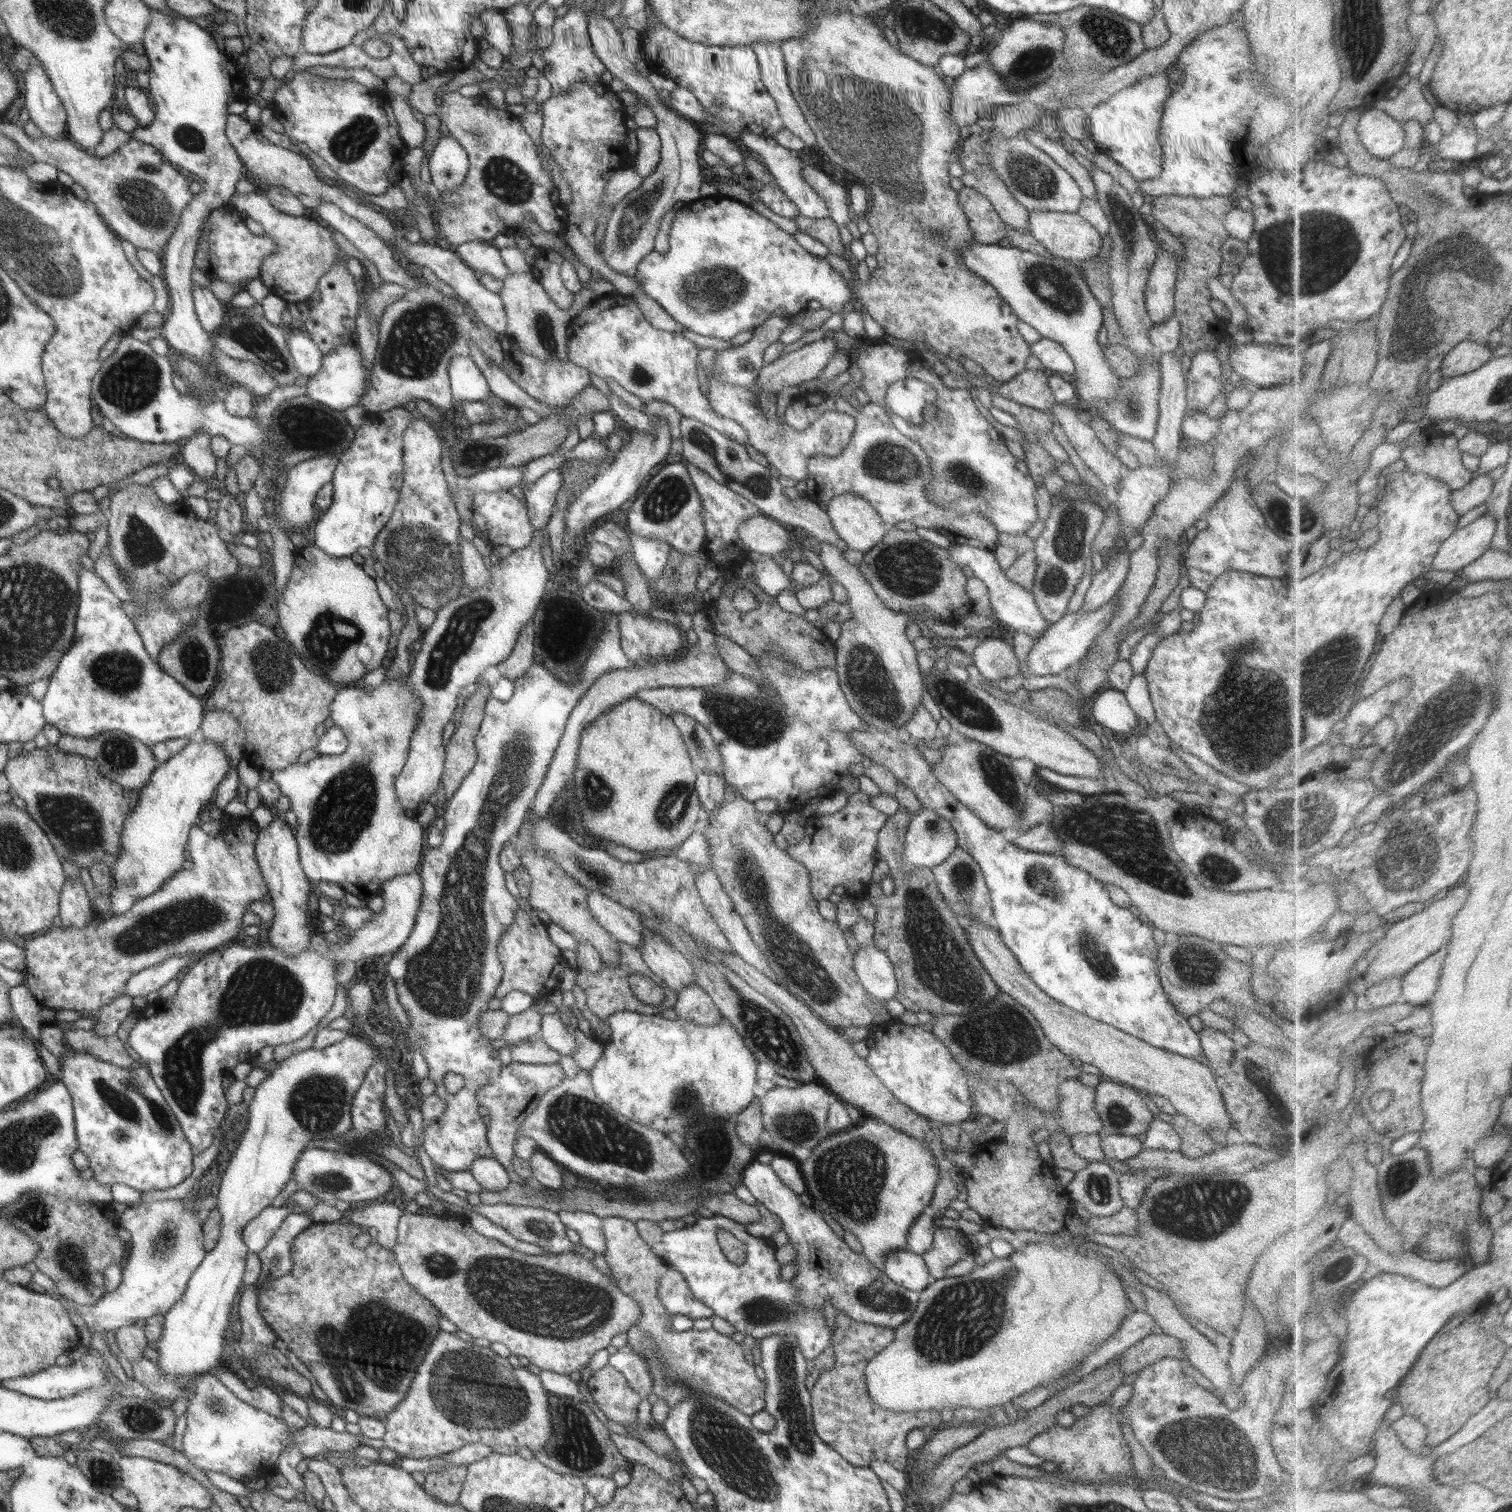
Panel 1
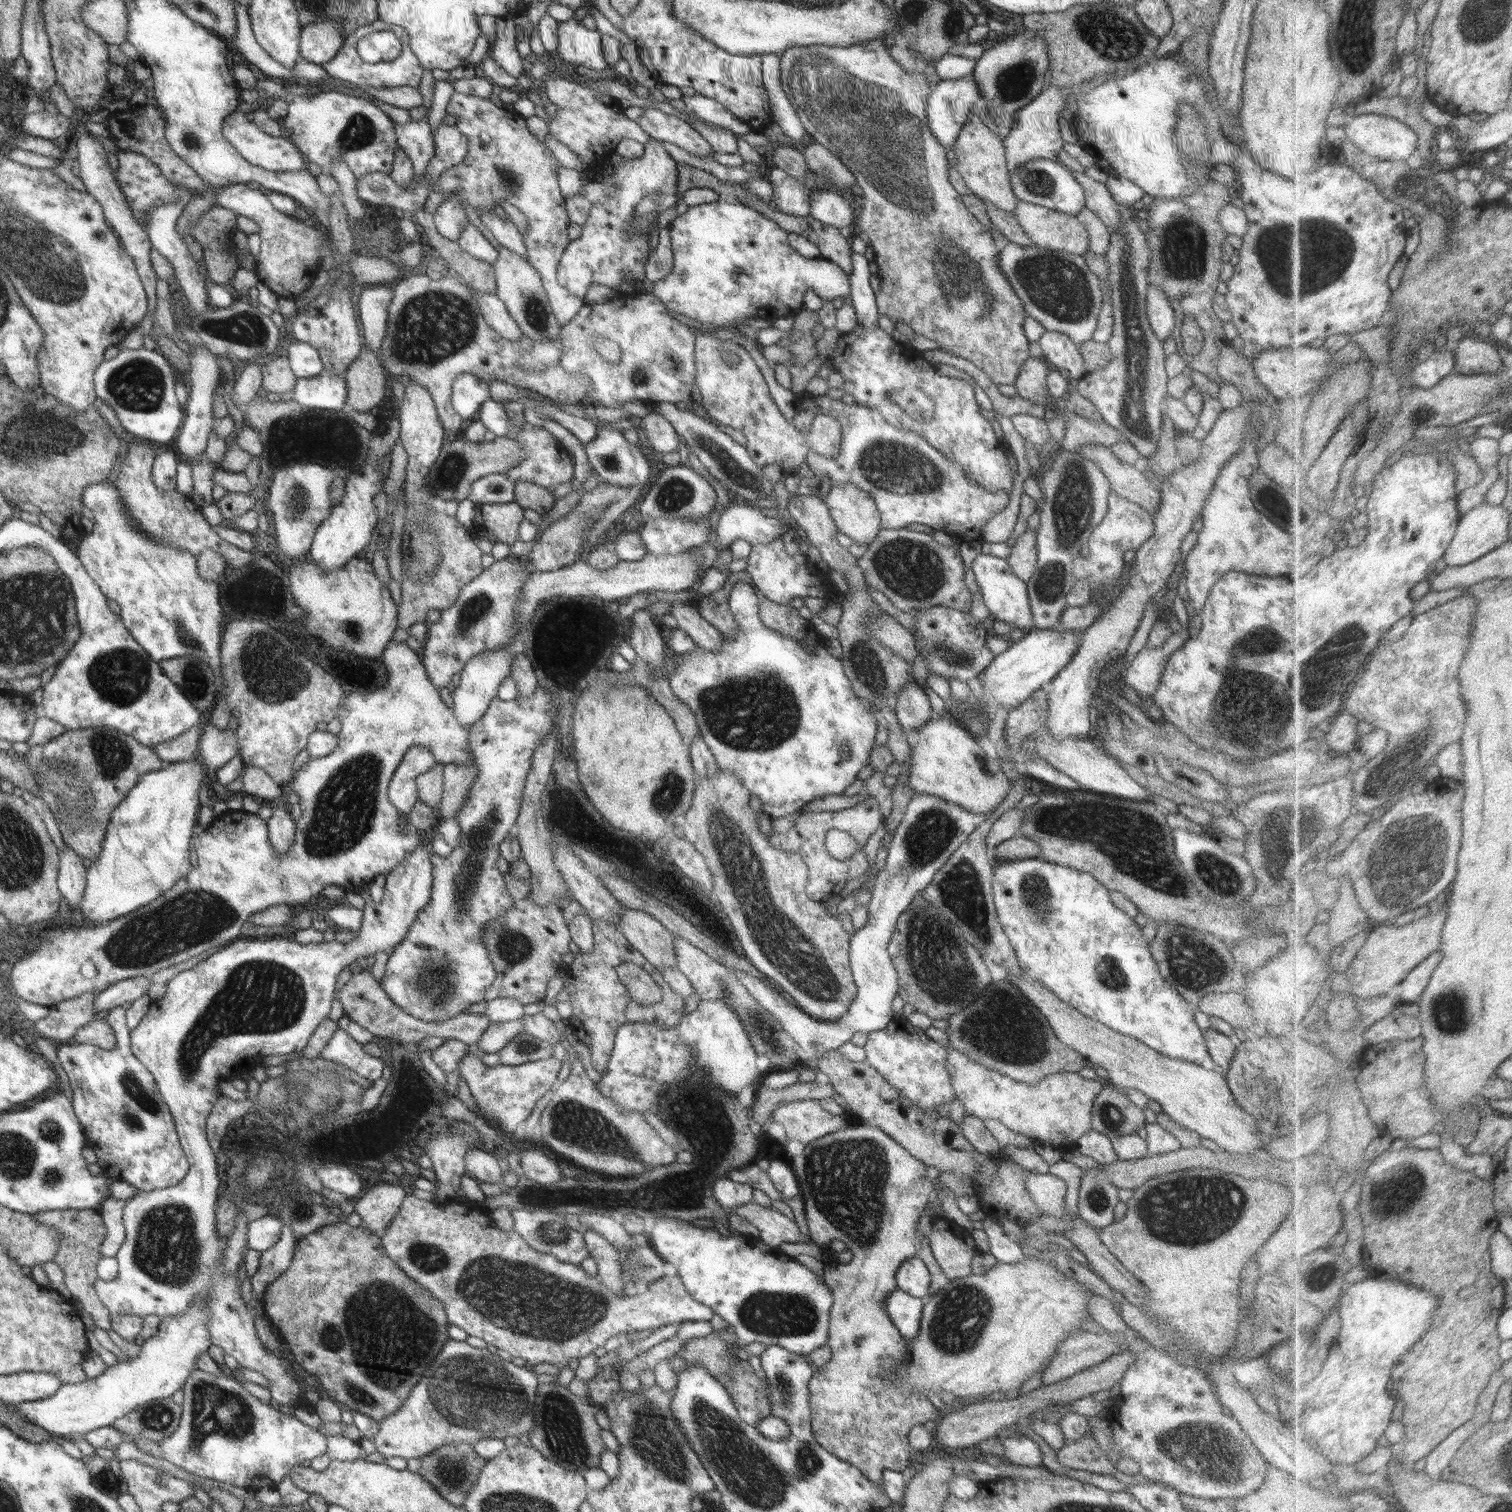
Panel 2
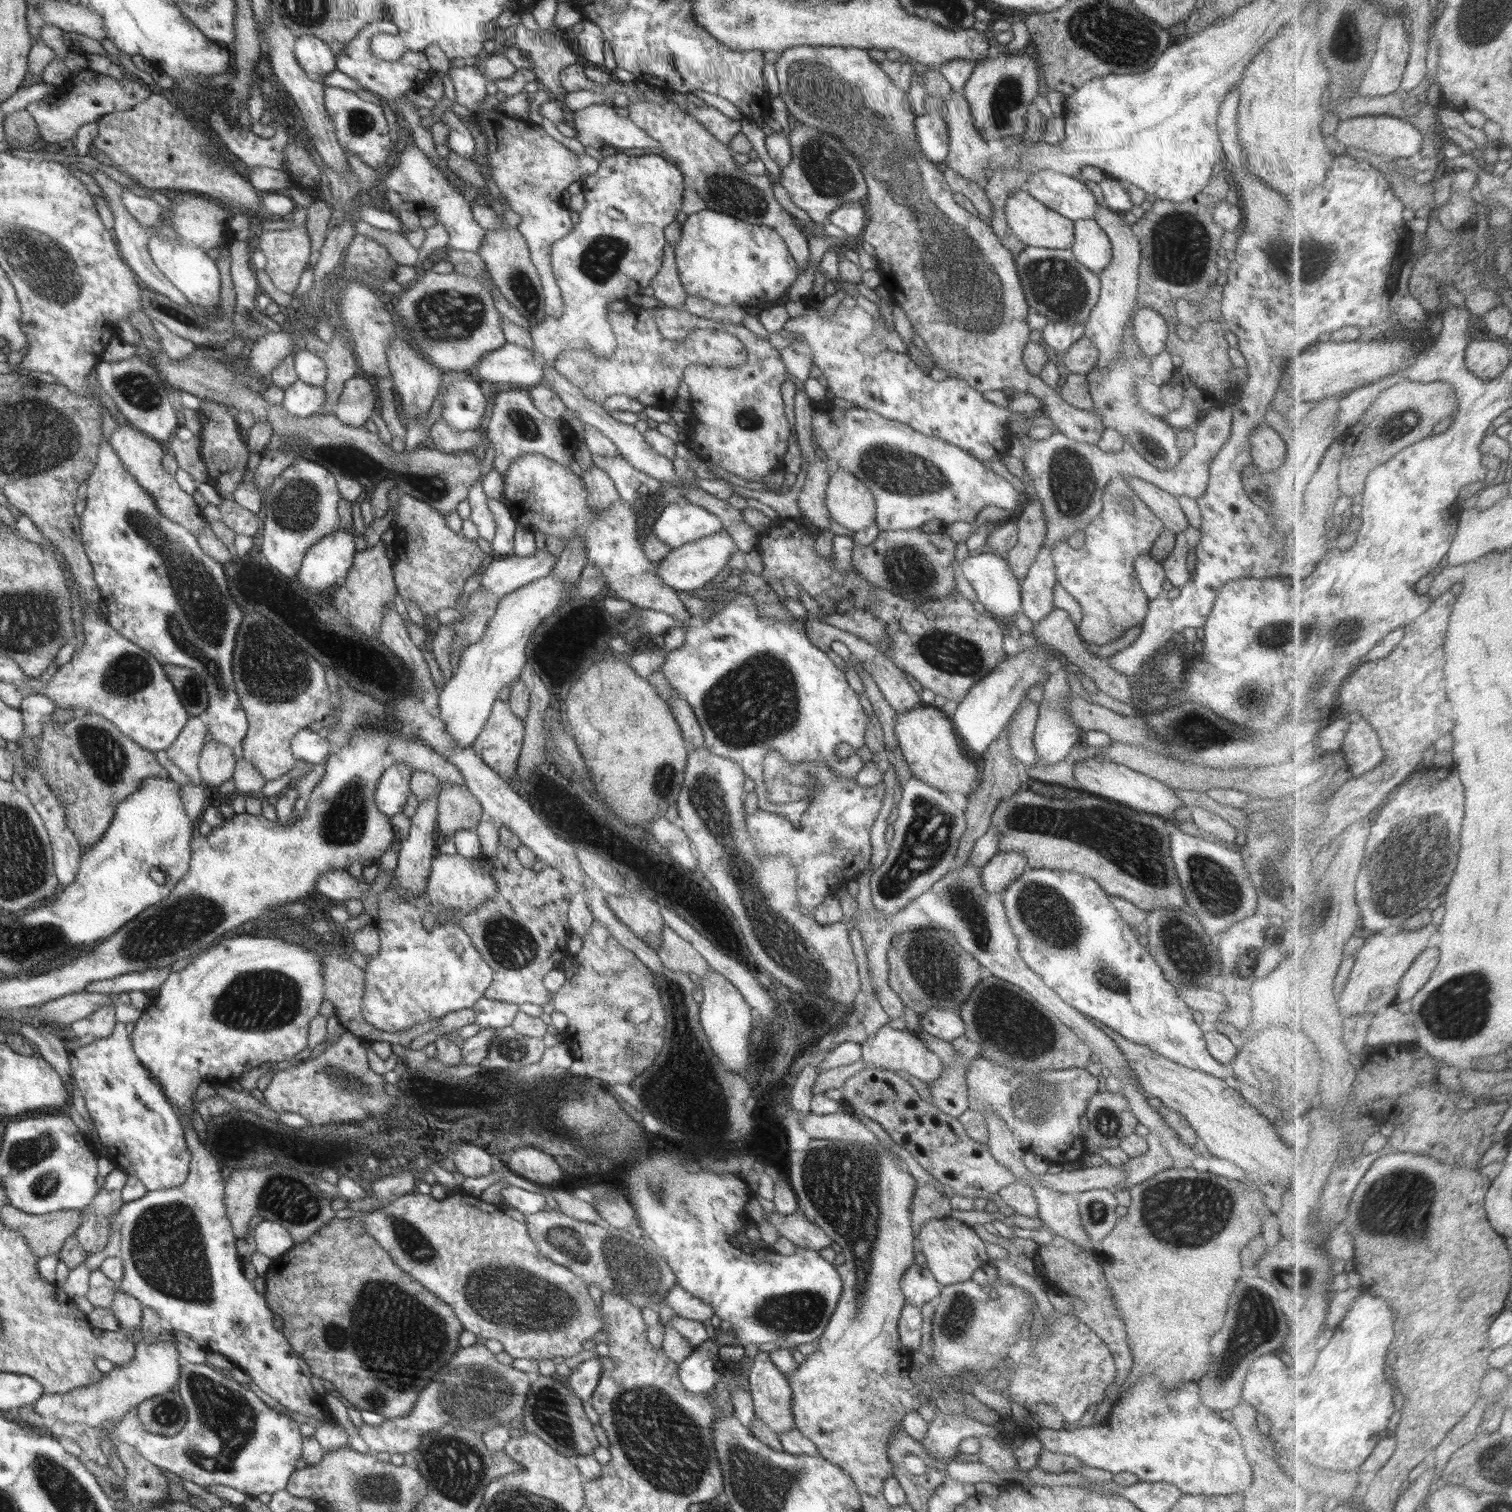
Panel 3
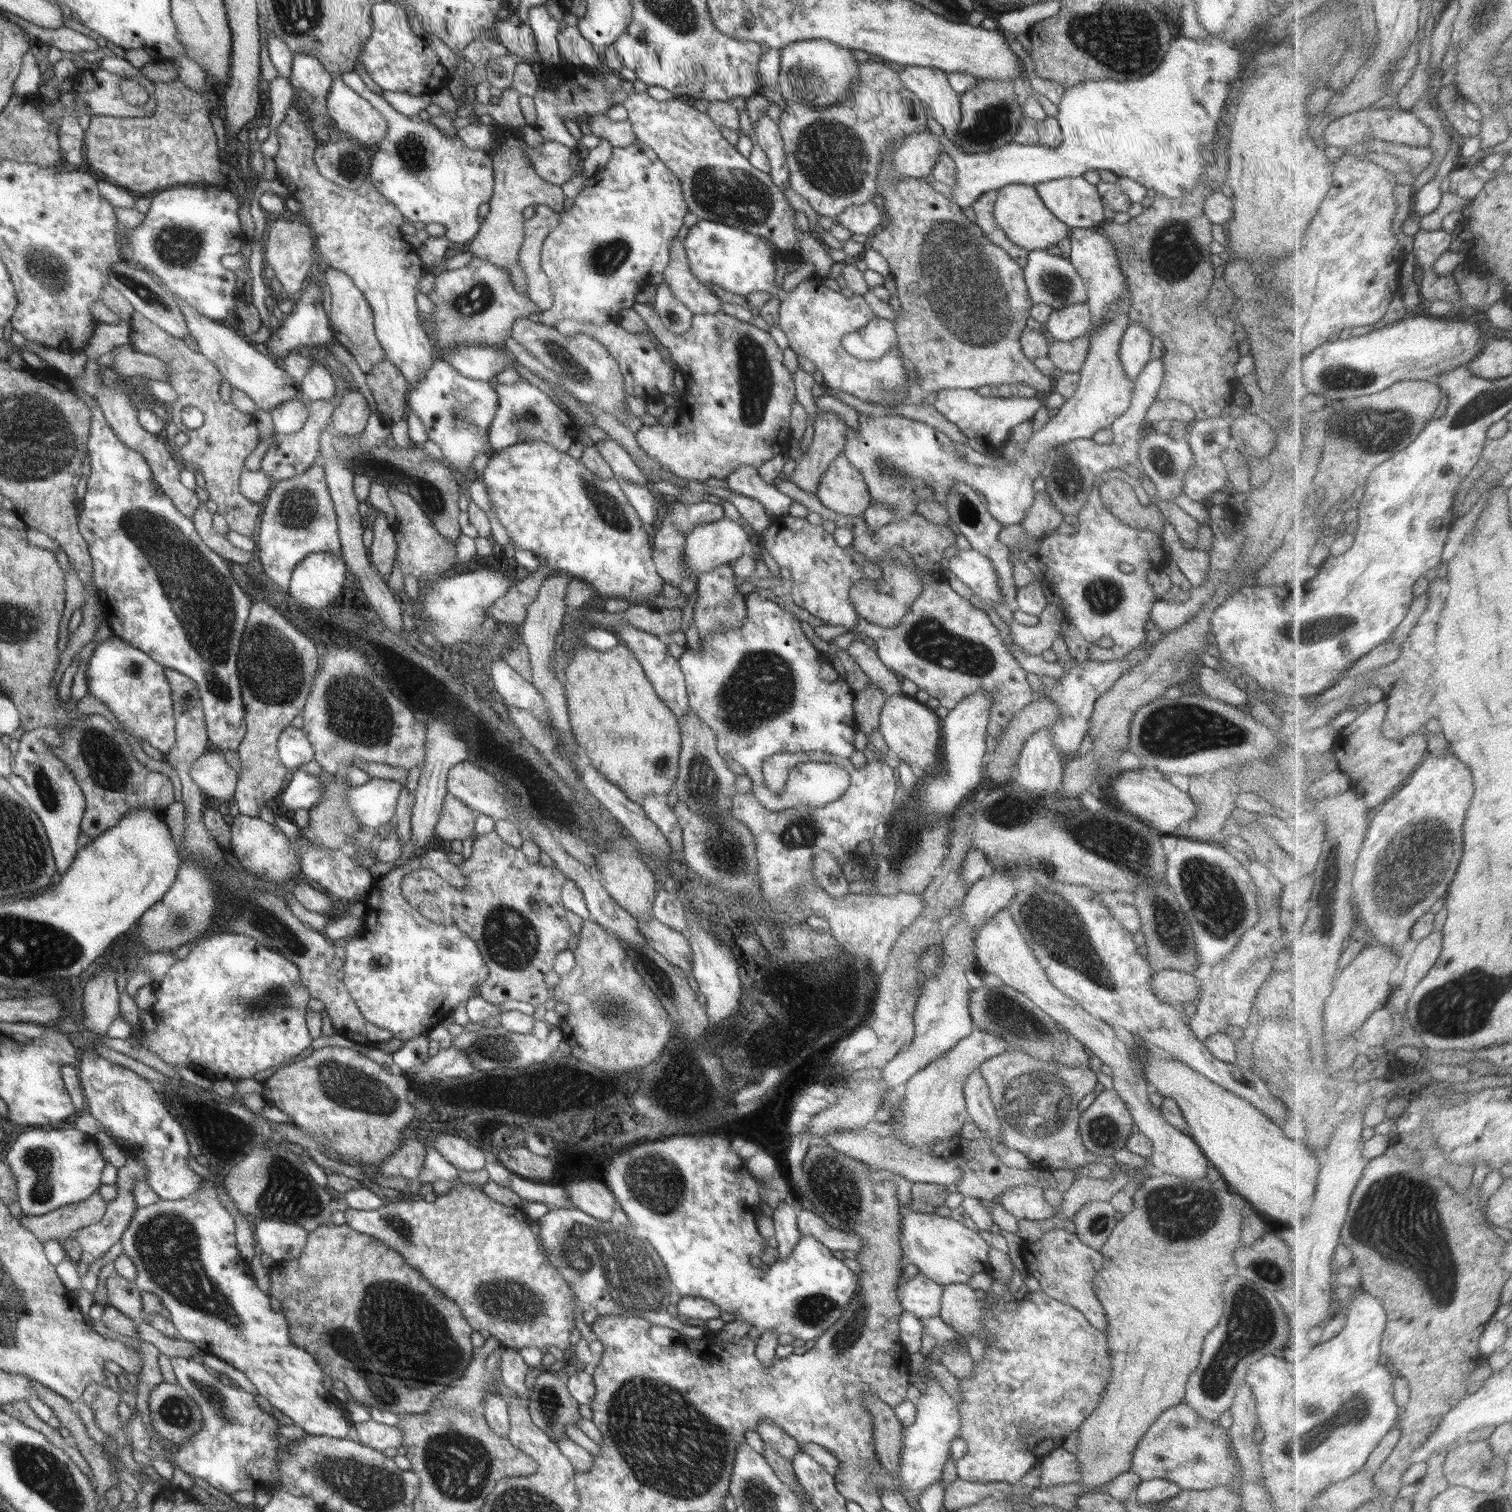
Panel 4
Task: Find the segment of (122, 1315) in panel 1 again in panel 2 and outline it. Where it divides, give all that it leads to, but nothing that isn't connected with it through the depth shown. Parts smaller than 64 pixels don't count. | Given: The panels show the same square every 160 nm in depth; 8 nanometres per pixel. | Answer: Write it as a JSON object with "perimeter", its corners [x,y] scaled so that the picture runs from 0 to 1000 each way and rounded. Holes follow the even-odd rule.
{"perimeter":[[[282,559],[278,560],[276,562],[273,562],[267,571],[262,573],[259,575],[258,577],[255,579],[253,594],[251,597],[248,597],[247,601],[241,601],[240,609],[239,614],[237,616],[237,619],[233,623],[230,624],[226,624],[225,623],[212,623],[211,624],[197,624],[197,623],[192,623],[192,622],[188,622],[188,620],[179,620],[179,622],[172,622],[171,620],[159,620],[156,621],[152,626],[143,630],[131,636],[130,639],[128,639],[126,642],[123,642],[120,643],[115,647],[112,651],[110,655],[110,658],[106,661],[102,662],[102,664],[99,665],[97,671],[95,672],[93,677],[88,680],[87,683],[87,695],[90,696],[90,698],[95,703],[99,708],[102,711],[103,715],[105,716],[106,724],[111,731],[112,731],[113,737],[116,740],[116,745],[118,747],[119,755],[120,755],[121,761],[124,763],[124,765],[126,767],[126,773],[123,778],[122,778],[121,782],[119,782],[118,784],[114,784],[110,786],[106,786],[106,788],[94,788],[90,792],[87,792],[83,794],[81,799],[81,809],[83,811],[83,821],[82,823],[79,825],[78,829],[76,833],[78,834],[79,839],[77,841],[77,845],[75,847],[66,847],[65,845],[62,847],[63,849],[64,856],[69,862],[69,864],[74,869],[87,869],[87,870],[92,870],[95,872],[99,870],[105,870],[106,872],[110,871],[116,871],[119,868],[122,868],[126,864],[126,861],[129,860],[130,858],[135,858],[137,860],[137,871],[138,872],[138,880],[140,882],[140,886],[147,892],[149,896],[152,896],[155,897],[157,900],[158,904],[163,905],[166,907],[171,907],[175,909],[175,911],[179,914],[179,917],[177,919],[180,922],[180,926],[183,927],[186,929],[190,929],[190,931],[198,931],[198,926],[202,927],[202,924],[201,921],[200,921],[200,915],[198,915],[198,910],[197,910],[197,906],[194,905],[194,902],[192,899],[188,898],[187,896],[179,896],[174,890],[174,888],[171,885],[169,878],[168,878],[168,872],[165,870],[165,868],[163,866],[163,862],[160,861],[159,854],[159,854],[159,848],[157,848],[157,841],[149,841],[147,837],[146,837],[146,828],[147,825],[150,823],[149,818],[146,819],[146,817],[143,813],[143,804],[142,800],[144,799],[144,786],[146,786],[146,779],[144,779],[144,774],[143,774],[143,765],[139,759],[139,753],[137,752],[137,741],[138,737],[141,735],[142,733],[142,729],[144,726],[147,724],[143,722],[143,718],[146,714],[153,714],[155,713],[159,713],[161,709],[165,709],[168,707],[170,704],[173,703],[175,698],[179,698],[190,698],[195,695],[200,695],[203,692],[204,689],[206,688],[206,686],[208,683],[208,681],[211,680],[211,678],[214,675],[216,675],[217,671],[218,671],[218,667],[220,667],[220,663],[221,663],[222,659],[222,649],[222,646],[231,638],[234,638],[238,634],[243,634],[243,632],[247,632],[247,630],[250,630],[257,630],[257,631],[262,628],[262,626],[267,622],[267,619],[270,618],[271,613],[275,609],[276,604],[280,601],[283,597],[285,595],[285,586],[286,584],[286,578],[286,571],[285,568],[285,560]],[[111,800],[116,800],[116,803],[130,803],[130,804],[107,804],[107,803],[111,803]]]}

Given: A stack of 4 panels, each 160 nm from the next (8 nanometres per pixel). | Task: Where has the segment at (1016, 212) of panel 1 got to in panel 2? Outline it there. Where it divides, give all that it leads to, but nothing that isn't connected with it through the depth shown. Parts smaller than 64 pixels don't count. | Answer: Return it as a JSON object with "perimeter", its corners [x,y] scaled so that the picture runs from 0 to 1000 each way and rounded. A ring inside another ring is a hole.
{"perimeter":[[[642,74],[641,80],[636,84],[632,94],[632,110],[631,111],[636,116],[639,123],[649,132],[656,134],[661,139],[671,142],[674,132],[669,125],[667,111],[665,107],[665,100],[663,96],[664,88],[657,88],[652,84],[646,75]]]}

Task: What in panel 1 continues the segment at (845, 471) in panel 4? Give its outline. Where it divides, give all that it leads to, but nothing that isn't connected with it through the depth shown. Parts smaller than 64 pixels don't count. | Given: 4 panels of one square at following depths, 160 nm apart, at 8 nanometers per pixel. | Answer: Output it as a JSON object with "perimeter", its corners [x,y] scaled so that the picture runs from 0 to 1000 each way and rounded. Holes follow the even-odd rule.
{"perimeter":[[[558,327],[547,334],[546,340],[561,364],[574,365],[587,351],[587,347],[571,329]]]}

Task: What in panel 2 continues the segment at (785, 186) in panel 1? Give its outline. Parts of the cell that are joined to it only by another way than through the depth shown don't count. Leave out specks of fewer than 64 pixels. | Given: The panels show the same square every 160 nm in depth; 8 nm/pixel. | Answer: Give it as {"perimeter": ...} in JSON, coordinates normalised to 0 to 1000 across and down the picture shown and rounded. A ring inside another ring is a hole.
{"perimeter":[[[549,125],[538,126],[535,130],[536,143],[540,146],[556,151],[564,147],[564,137],[561,133]]]}

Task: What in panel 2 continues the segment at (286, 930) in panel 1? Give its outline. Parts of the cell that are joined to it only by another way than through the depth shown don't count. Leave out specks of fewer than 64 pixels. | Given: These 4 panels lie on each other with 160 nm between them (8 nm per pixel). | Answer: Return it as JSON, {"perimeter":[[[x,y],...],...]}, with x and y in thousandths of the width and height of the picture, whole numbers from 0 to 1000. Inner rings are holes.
{"perimeter":[[[187,530],[181,532],[181,539],[177,542],[179,549],[179,556],[182,565],[188,565],[195,558],[197,547],[192,540],[192,534]]]}

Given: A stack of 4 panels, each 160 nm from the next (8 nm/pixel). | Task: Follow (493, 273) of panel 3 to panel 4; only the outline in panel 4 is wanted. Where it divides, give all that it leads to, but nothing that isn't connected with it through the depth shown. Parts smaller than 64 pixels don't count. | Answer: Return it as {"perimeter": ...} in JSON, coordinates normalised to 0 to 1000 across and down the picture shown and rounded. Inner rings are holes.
{"perimeter":[[[335,83],[329,83],[332,89],[330,95],[326,98],[325,106],[326,107],[327,123],[326,129],[322,134],[323,141],[320,144],[317,155],[312,159],[310,167],[312,170],[319,171],[324,173],[327,176],[331,176],[337,181],[339,189],[341,193],[349,193],[349,181],[346,179],[343,174],[343,165],[347,159],[345,140],[349,136],[360,136],[368,140],[373,138],[372,126],[370,123],[361,120],[356,116],[347,104],[342,91],[339,90],[340,85]]]}

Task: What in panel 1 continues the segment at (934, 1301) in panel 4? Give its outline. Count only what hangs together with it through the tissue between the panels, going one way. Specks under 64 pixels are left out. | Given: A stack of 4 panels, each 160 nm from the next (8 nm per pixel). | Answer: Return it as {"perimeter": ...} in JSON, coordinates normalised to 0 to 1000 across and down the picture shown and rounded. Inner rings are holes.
{"perimeter":[[[601,827],[587,828],[583,839],[590,848],[606,855],[618,848],[612,833]]]}

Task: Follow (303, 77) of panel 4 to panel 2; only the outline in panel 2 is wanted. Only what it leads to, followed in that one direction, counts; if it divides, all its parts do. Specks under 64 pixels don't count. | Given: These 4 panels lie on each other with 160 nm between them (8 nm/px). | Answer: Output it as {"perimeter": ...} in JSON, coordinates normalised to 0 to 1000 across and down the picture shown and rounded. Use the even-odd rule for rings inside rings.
{"perimeter":[[[214,13],[199,19],[198,32],[199,37],[210,43],[224,37],[228,26],[222,13]]]}

